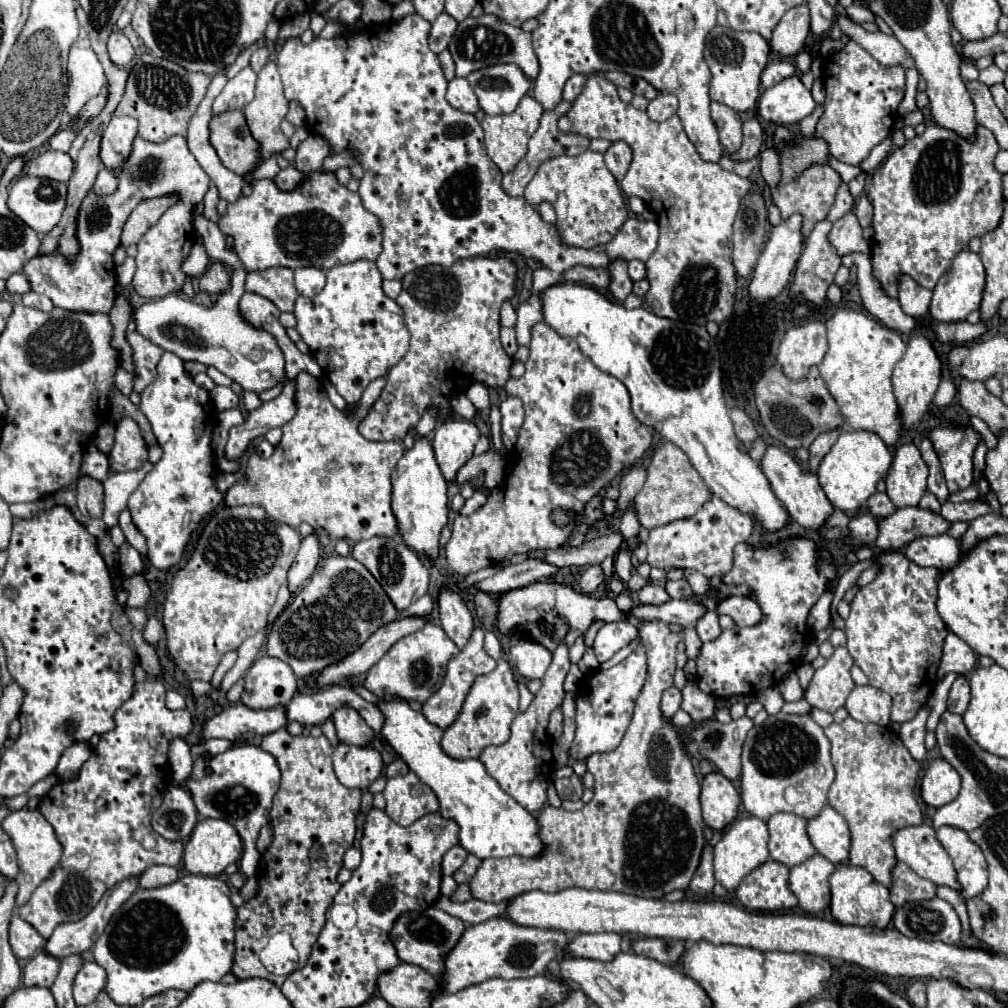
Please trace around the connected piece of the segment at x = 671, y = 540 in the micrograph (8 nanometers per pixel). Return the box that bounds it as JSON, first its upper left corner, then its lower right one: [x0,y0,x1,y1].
[647,495,753,577]

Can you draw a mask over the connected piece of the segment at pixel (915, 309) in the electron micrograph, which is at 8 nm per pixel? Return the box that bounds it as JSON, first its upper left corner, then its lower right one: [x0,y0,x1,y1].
[899,275,933,317]

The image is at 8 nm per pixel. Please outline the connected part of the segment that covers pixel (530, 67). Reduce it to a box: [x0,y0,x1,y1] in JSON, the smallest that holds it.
[449,13,539,81]

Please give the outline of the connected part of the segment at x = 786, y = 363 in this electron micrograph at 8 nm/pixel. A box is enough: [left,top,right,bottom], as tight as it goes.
[777,319,827,379]

